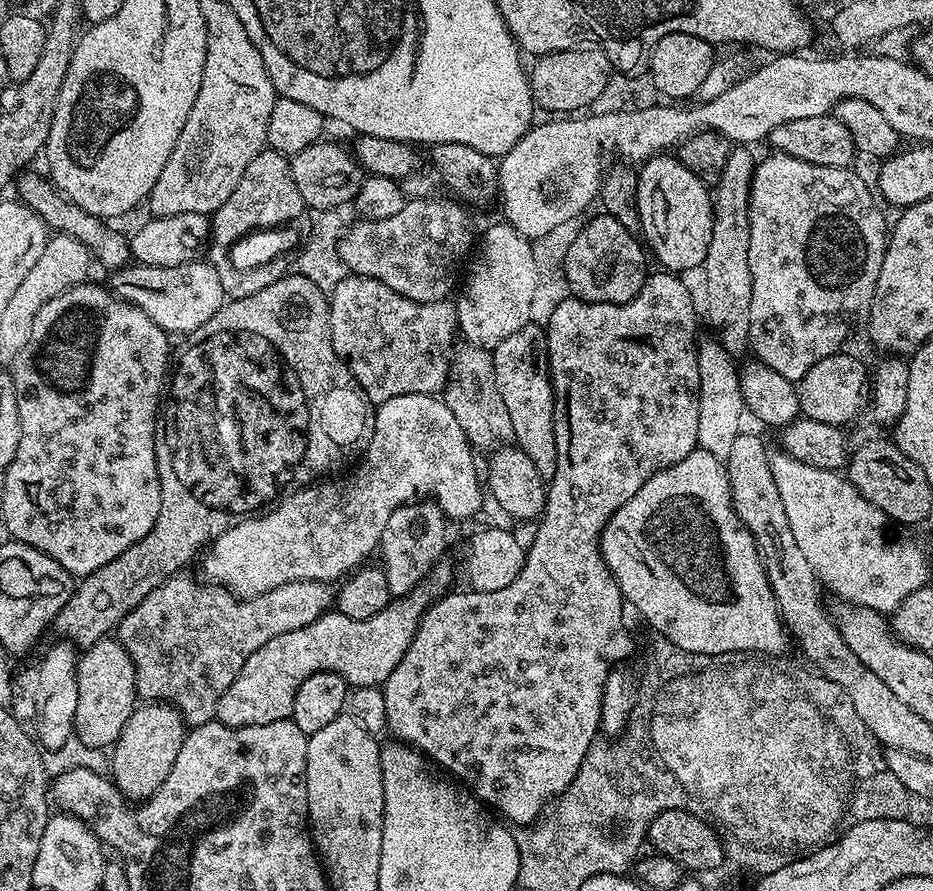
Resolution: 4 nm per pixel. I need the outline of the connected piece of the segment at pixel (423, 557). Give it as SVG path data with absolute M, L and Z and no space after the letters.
M434 502L404 504L390 514L386 530L382 530L380 535L378 556L384 559L382 567L393 597L408 595L421 587L427 581L424 580L427 576L433 575L434 569L441 563L440 555L448 544L448 527L449 521Z

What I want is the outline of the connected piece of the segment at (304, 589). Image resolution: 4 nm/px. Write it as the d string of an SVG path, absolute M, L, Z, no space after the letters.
M188 574L174 575L150 590L150 594L146 594L146 598L142 598L126 618L122 618L114 636L126 654L130 654L130 662L134 662L137 697L144 702L172 705L180 711L188 726L208 724L216 719L222 694L230 690L230 682L238 678L238 670L246 666L246 658L250 658L254 650L266 646L266 642L270 642L270 638L278 638L278 634L290 634L290 630L308 626L334 604L333 585L322 580L299 580L278 586L261 596L238 598L227 588L184 575Z

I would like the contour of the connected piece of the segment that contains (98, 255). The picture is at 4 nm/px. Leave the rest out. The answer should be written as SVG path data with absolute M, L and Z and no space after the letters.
M25 170L17 175L14 181L15 195L20 203L25 204L34 214L42 218L42 222L48 225L53 233L73 236L86 245L92 253L93 261L97 265L115 270L125 267L130 260L130 240L127 235L123 236L116 228L111 228L107 219L90 214L82 210L74 202L70 202L62 193L56 189L47 175Z

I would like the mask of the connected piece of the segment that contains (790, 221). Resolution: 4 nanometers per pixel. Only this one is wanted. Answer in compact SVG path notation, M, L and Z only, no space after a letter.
M773 151L773 152L772 152L772 153L771 153L771 155L772 155L772 156L768 156L768 157L766 157L766 158L765 158L765 160L764 160L764 161L763 161L763 160L762 160L762 159L761 159L761 160L760 160L760 161L759 161L759 163L757 163L757 165L756 165L756 169L755 169L755 170L754 170L754 171L753 171L753 182L752 182L752 189L751 189L751 190L750 190L750 196L749 196L749 226L750 226L750 248L749 248L749 270L750 270L750 275L751 275L751 277L752 277L752 279L753 279L753 290L752 290L752 291L751 291L751 305L750 305L750 332L749 332L749 340L748 340L748 343L749 343L749 345L750 345L750 352L751 352L751 355L752 355L752 356L753 356L753 357L755 357L755 359L757 359L757 360L760 360L760 361L761 361L761 362L762 362L762 363L764 363L764 364L765 364L765 365L766 365L766 366L770 366L770 370L778 370L778 374L782 374L782 378L786 378L786 379L787 379L787 380L790 380L790 381L793 381L793 382L798 382L798 381L800 381L800 380L801 380L801 378L802 378L802 377L804 377L804 375L805 375L805 374L806 374L806 370L810 370L810 366L814 366L814 362L822 362L822 358L826 358L826 357L827 357L827 356L833 356L833 355L834 355L834 354L835 354L835 353L836 353L836 352L838 352L838 351L841 351L841 349L843 349L843 348L844 348L844 347L845 347L845 345L844 345L844 343L846 343L846 342L847 342L847 340L848 340L848 331L850 331L850 330L851 330L851 328L852 328L852 315L854 315L854 314L855 314L855 312L856 312L856 311L858 311L858 310L859 310L859 308L860 308L860 307L861 307L861 308L860 308L860 311L861 311L861 309L863 309L863 308L864 308L864 307L865 307L865 306L867 306L867 305L869 305L869 304L871 304L871 303L872 303L872 295L873 295L873 294L874 294L874 286L875 286L875 285L876 285L876 283L877 283L877 282L878 282L878 270L882 270L882 258L883 258L883 257L884 257L884 251L886 251L886 249L888 249L888 237L889 237L889 235L890 235L890 228L889 228L889 225L888 225L888 224L887 224L887 223L886 223L886 224L885 224L885 225L884 225L884 216L883 216L883 214L882 214L882 213L880 213L880 208L881 208L881 205L880 205L880 204L879 204L879 203L878 203L878 200L877 200L877 197L876 197L876 196L875 196L875 195L874 195L874 192L873 192L873 189L872 189L872 188L871 188L871 187L870 187L870 184L869 184L869 188L870 188L870 189L868 189L868 184L867 184L867 182L866 182L866 181L864 181L864 180L863 180L863 178L862 178L862 177L860 177L860 176L859 176L859 174L858 174L858 173L856 173L856 172L852 172L852 171L853 171L853 169L852 169L852 168L851 168L851 167L847 167L847 168L831 168L831 167L830 167L830 166L822 166L822 165L821 165L821 164L811 164L811 163L810 163L810 162L802 162L802 158L794 158L794 157L793 157L793 156L791 156L791 155L790 155L790 154L786 154L786 153L785 153L785 152L778 152L778 151Z

